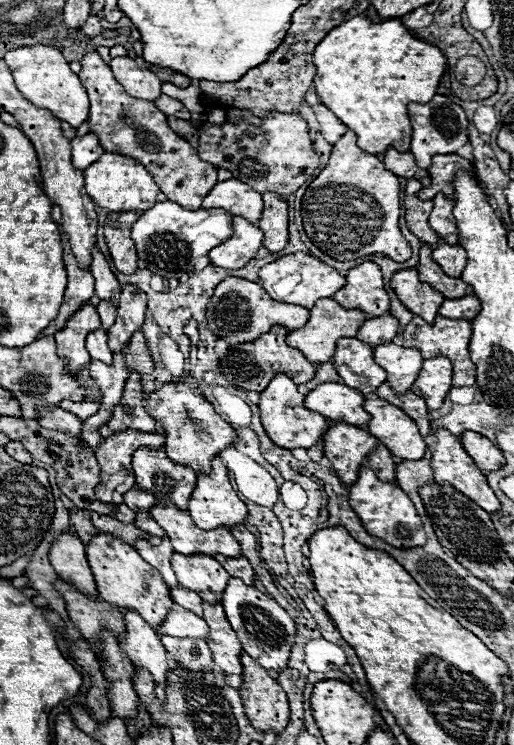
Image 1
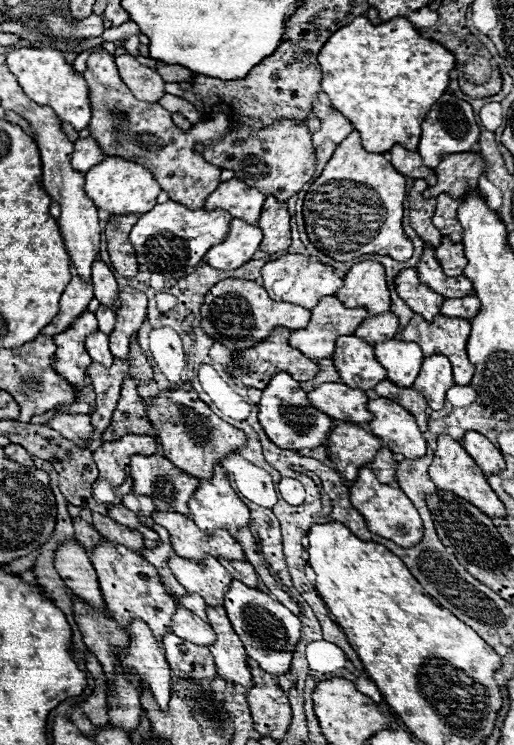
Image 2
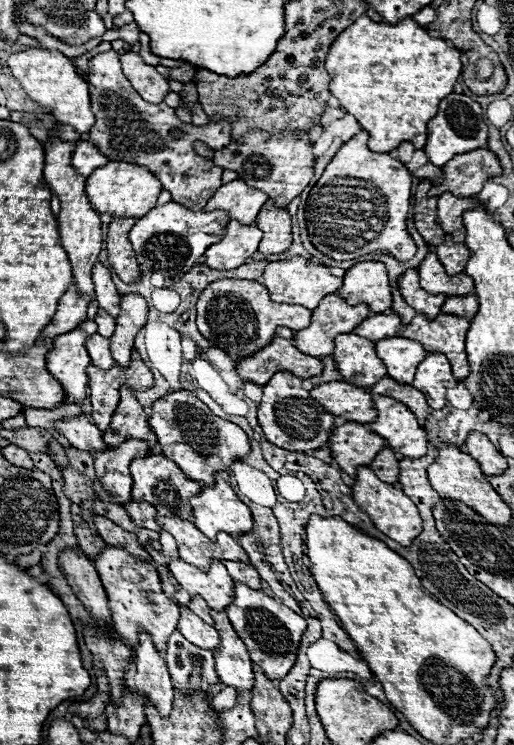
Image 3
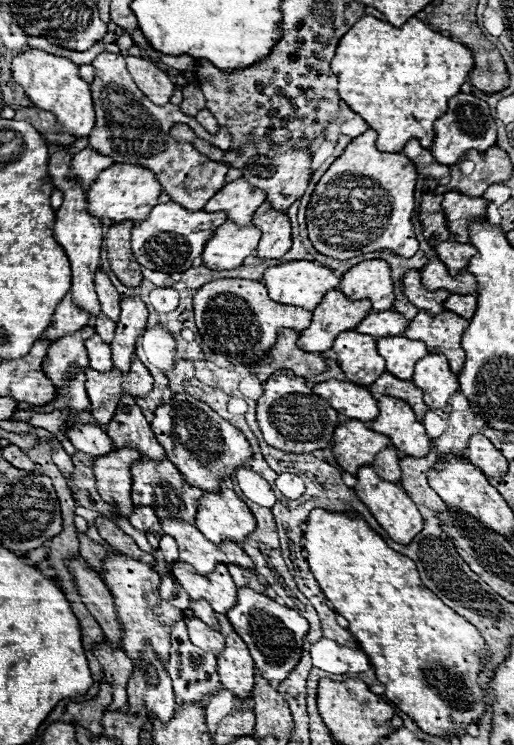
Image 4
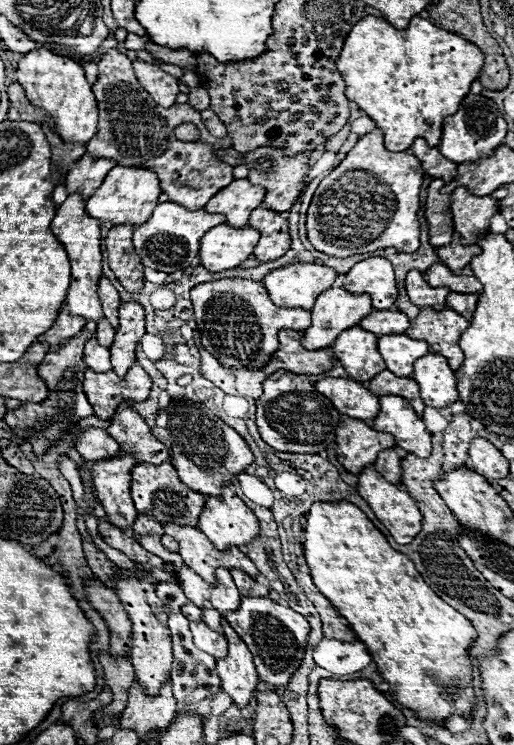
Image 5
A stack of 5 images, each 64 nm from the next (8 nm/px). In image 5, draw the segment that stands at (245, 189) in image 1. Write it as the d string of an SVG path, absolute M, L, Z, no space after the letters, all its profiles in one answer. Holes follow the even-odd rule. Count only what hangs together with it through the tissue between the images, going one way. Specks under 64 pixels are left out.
M246 178L230 182L224 190L210 198L204 206L206 212L220 212L226 216L226 222L234 228L248 226L248 218L254 208L258 208L264 200L266 190L260 186L252 186Z

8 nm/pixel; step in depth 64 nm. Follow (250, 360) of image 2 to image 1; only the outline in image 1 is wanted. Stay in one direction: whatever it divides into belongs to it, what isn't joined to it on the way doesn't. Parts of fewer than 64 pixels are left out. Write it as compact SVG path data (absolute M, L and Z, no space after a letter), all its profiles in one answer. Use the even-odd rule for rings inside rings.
M272 326L272 330L256 338L256 342L244 342L240 346L228 348L226 356L220 360L220 372L232 386L248 392L262 392L276 374L288 374L288 378L292 378L296 384L306 384L308 380L314 378L316 366L310 364L304 358L304 354L300 354L300 350L290 348L284 342L286 334L288 330L284 330L284 326Z

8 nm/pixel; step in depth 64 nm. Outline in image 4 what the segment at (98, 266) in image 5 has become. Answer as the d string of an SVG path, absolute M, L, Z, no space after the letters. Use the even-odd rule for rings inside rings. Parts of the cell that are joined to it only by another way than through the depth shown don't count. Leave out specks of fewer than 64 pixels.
M58 150L54 154L50 154L48 160L48 176L54 184L56 190L62 192L64 202L56 212L56 224L54 224L54 236L58 240L58 244L66 250L70 264L72 264L72 298L74 304L82 310L86 310L88 314L98 316L100 314L100 304L98 304L98 296L94 292L94 272L100 266L100 248L102 248L102 224L100 218L92 216L88 212L88 202L86 202L86 192L82 190L82 186L74 180L72 172L70 172L70 154L66 150Z

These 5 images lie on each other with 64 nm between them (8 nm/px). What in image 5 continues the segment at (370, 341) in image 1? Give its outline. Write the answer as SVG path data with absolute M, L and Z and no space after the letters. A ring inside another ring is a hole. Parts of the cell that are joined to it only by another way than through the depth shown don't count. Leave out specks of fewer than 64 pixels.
M378 310L368 314L360 324L362 330L372 332L376 336L388 336L388 334L404 334L410 326L410 318L396 310Z

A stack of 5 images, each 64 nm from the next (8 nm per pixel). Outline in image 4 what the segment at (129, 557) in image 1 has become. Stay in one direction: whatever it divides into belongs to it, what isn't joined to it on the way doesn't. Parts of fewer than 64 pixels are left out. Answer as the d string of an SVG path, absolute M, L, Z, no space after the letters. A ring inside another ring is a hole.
M106 552L102 570L104 570L102 580L110 588L110 594L114 598L114 606L116 606L116 618L124 632L122 648L126 650L126 654L134 660L134 664L138 664L140 650L144 650L144 644L148 642L156 650L156 656L160 656L160 662L166 664L172 626L184 616L184 612L160 598L160 590L158 590L160 576L154 572L154 568L150 564L136 562L134 558L128 558L126 554L120 554L120 552Z

